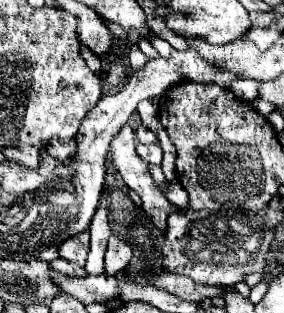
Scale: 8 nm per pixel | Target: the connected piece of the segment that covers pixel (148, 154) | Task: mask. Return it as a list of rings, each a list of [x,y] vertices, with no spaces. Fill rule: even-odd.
[[[137,142],[136,152],[148,164],[160,165],[162,162],[163,154],[159,144],[144,145]]]

